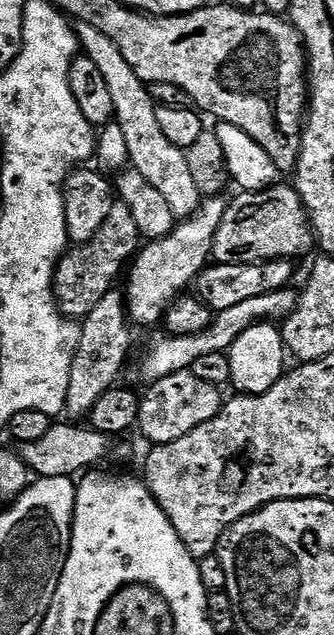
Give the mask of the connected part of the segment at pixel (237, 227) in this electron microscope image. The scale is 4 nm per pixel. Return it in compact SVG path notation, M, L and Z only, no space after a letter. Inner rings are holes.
M276 183L267 189L258 191L239 191L236 197L228 200L227 210L221 219L221 227L217 227L215 242L211 248L211 256L218 264L236 265L237 263L257 263L258 261L282 261L296 259L307 253L315 245L315 232L311 229L311 220L307 209L303 206L301 195L294 184Z

